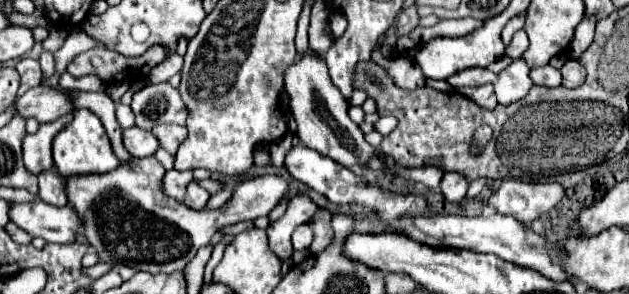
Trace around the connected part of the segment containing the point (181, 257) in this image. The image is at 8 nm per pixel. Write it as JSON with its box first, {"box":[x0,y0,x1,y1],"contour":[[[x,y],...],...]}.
{"box":[66,157,290,273],"contour":[[[156,157],[146,159],[130,159],[126,163],[120,163],[114,171],[108,171],[106,175],[78,175],[78,179],[66,179],[66,195],[68,205],[74,205],[78,211],[78,217],[82,219],[84,237],[104,263],[114,265],[126,265],[134,271],[148,271],[148,273],[174,273],[182,271],[196,255],[196,251],[202,245],[208,245],[212,235],[222,227],[236,221],[252,221],[256,217],[268,215],[282,199],[288,199],[290,185],[280,175],[262,175],[254,177],[250,181],[242,181],[234,189],[234,197],[216,211],[194,211],[186,207],[184,203],[178,203],[174,199],[164,197],[162,193],[162,177],[164,167],[156,161]]]}

